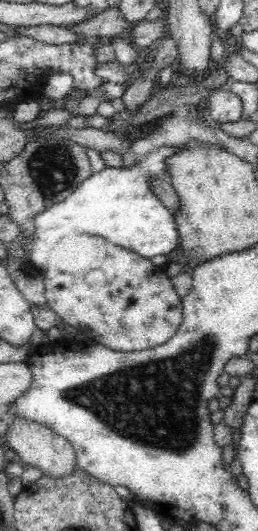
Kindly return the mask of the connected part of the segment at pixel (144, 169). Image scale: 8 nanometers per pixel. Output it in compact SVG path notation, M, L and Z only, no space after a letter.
M169 148L155 150L131 170L107 167L81 182L65 200L36 215L32 236L23 240L25 255L29 257L32 266L36 267L36 274L41 274L41 270L45 272L55 239L72 233L100 235L101 238L107 238L109 242L147 259L173 252L179 245L176 223L172 221L172 213L149 187L149 181L169 178L165 158L167 154Z

